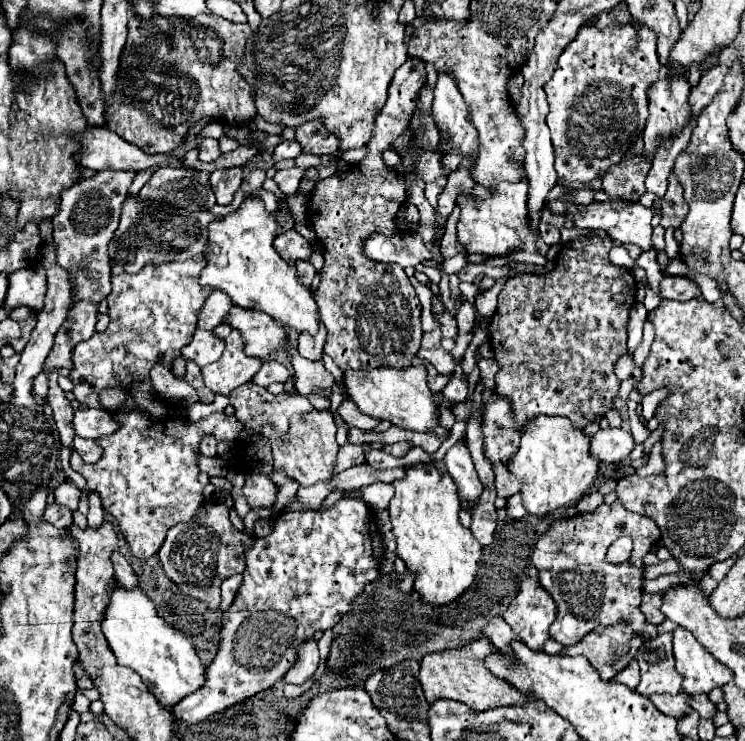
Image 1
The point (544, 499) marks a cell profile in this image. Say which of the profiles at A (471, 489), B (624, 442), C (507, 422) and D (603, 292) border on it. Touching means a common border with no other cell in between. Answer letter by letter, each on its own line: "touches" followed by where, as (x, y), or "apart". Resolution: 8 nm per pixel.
A: apart
B: touches (590, 452)
C: touches (517, 449)
D: touches (553, 416)

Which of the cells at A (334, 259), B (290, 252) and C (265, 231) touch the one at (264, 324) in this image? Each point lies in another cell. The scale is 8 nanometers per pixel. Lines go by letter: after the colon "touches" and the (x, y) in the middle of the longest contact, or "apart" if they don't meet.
A: apart
B: apart
C: touches (265, 313)

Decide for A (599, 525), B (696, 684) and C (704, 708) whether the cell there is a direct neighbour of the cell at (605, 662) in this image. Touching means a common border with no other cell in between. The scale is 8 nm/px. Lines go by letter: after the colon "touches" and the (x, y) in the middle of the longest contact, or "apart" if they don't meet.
A: touches (609, 626)
B: apart
C: apart

